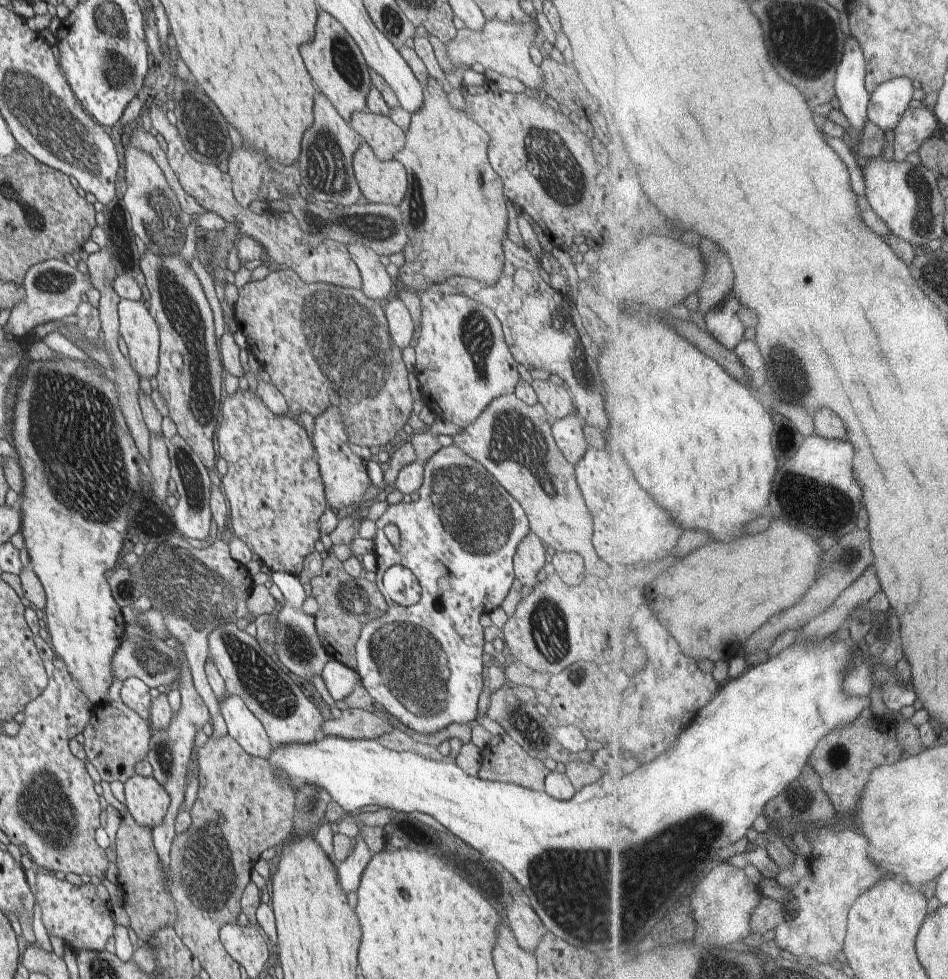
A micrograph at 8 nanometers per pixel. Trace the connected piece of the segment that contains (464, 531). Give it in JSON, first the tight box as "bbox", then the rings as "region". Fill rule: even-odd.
{"bbox":[356,444,530,734],"region":[[[454,444],[447,447],[442,447],[436,454],[433,454],[424,463],[424,478],[422,486],[419,488],[420,498],[411,503],[398,503],[390,505],[388,510],[382,514],[381,518],[375,522],[376,536],[374,540],[375,557],[377,558],[376,581],[375,584],[380,592],[383,594],[388,610],[384,615],[377,612],[375,617],[364,625],[360,638],[356,643],[356,671],[360,676],[360,681],[366,692],[375,700],[385,712],[394,716],[404,726],[408,726],[412,731],[418,734],[436,734],[440,730],[444,730],[450,724],[471,724],[479,717],[478,714],[478,698],[482,692],[484,683],[487,682],[483,674],[486,673],[484,664],[482,663],[482,653],[487,650],[487,644],[484,641],[484,627],[480,623],[480,616],[482,613],[489,613],[496,607],[500,607],[504,598],[511,588],[514,587],[515,570],[513,568],[513,556],[515,550],[520,544],[520,541],[528,532],[530,532],[529,522],[523,508],[508,494],[508,491],[493,477],[484,466],[470,458],[466,452],[462,452],[460,448],[456,448]],[[388,524],[394,524],[398,527],[400,532],[400,546],[394,546],[388,541],[384,534],[384,527]],[[402,565],[411,570],[418,580],[418,584],[422,588],[422,598],[418,600],[418,604],[414,606],[400,606],[390,596],[386,594],[382,579],[385,570],[391,566]]]}

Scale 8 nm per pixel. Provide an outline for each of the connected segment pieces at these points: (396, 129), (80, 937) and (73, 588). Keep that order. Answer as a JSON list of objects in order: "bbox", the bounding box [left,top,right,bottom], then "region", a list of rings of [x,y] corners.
[{"bbox":[349,110,405,161],"region":[[[368,110],[352,114],[349,125],[368,143],[381,161],[394,159],[405,145],[405,133],[390,115],[374,114]]]},{"bbox":[36,870,115,952],"region":[[[44,870],[36,871],[36,900],[42,910],[42,922],[48,933],[62,938],[74,952],[80,950],[103,951],[108,939],[114,934],[115,923],[111,904],[97,895],[96,882],[73,885],[59,880],[55,874]]]},{"bbox":[7,354,144,709],"region":[[[54,354],[51,360],[34,360],[27,366],[26,374],[20,382],[17,390],[14,416],[10,418],[7,425],[7,433],[9,441],[15,448],[19,456],[19,465],[24,476],[24,490],[20,494],[17,505],[20,507],[22,514],[22,526],[20,532],[24,537],[24,546],[30,556],[30,567],[34,574],[38,576],[45,590],[46,604],[43,613],[46,617],[46,626],[50,635],[51,647],[55,650],[58,658],[64,660],[66,669],[71,674],[74,682],[86,694],[89,702],[92,702],[94,709],[107,709],[108,704],[112,702],[108,698],[108,688],[112,686],[114,681],[114,672],[112,672],[112,656],[120,642],[122,641],[125,621],[120,611],[121,607],[114,600],[108,580],[104,576],[108,570],[113,570],[118,562],[118,556],[122,549],[124,539],[127,535],[128,512],[136,506],[140,506],[138,502],[144,499],[140,478],[138,446],[128,430],[126,424],[125,413],[120,410],[120,402],[118,402],[118,394],[116,394],[116,386],[114,380],[108,378],[108,373],[102,373],[93,362],[72,359],[63,354]]]}]

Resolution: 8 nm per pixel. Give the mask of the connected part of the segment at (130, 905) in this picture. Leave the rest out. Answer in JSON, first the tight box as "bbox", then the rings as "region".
{"bbox":[115,812,178,945],"region":[[[124,812],[122,821],[118,822],[115,836],[116,852],[118,857],[118,884],[123,891],[123,908],[130,916],[132,930],[137,937],[146,945],[146,940],[166,928],[176,924],[178,912],[176,902],[172,896],[172,872],[164,872],[162,860],[160,860],[154,846],[151,828],[140,826],[130,812]]]}

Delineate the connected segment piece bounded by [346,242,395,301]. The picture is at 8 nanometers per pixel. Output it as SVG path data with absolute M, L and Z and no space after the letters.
M358 242L346 244L346 248L359 268L362 292L374 301L388 298L395 280L388 275L386 267L380 261L380 255L372 248Z

